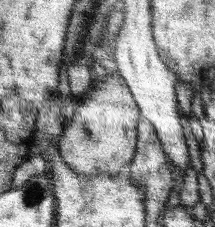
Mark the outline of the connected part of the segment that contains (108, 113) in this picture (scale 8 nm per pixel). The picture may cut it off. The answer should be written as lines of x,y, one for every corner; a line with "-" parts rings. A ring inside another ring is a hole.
119,72
113,75
109,74
102,81
95,82
91,89
85,91
82,96
79,96
77,102
79,103
77,113
71,121
65,124
61,138
59,139
58,148
62,157
61,159
65,161
65,165
71,171
75,171
79,175
115,176
123,173
134,158
137,125
141,120
139,109
133,100
126,81
121,77

